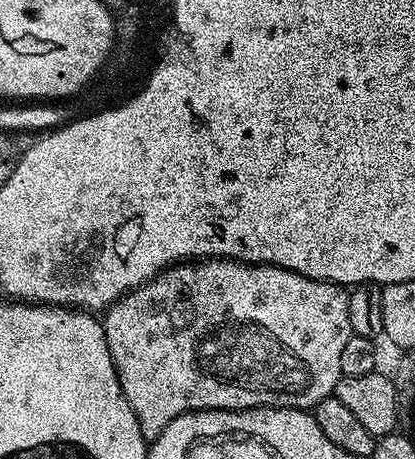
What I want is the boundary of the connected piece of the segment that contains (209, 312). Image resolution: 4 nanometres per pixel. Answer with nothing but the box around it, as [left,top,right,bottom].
[101,258,351,441]

